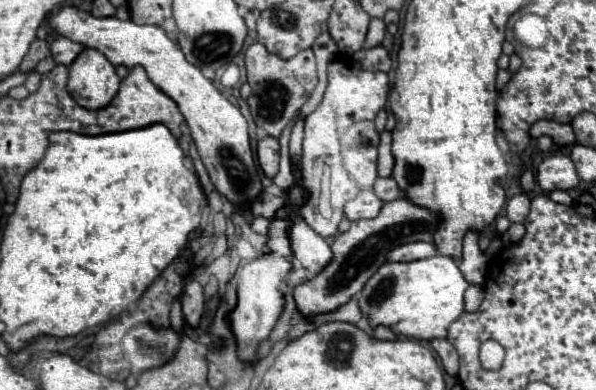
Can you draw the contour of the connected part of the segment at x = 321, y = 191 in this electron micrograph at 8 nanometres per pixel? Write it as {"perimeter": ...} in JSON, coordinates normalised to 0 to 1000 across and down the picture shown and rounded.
{"perimeter":[[[564,149],[550,169],[550,226],[537,272],[513,303],[510,374],[507,374],[507,477],[520,492],[517,518],[503,533],[510,569],[540,610],[567,600],[567,574],[577,559],[577,523],[601,497],[574,426],[567,374],[570,349],[591,328],[594,313],[628,308],[644,282],[651,251],[651,195],[644,185],[617,185],[594,174],[584,149]]]}

